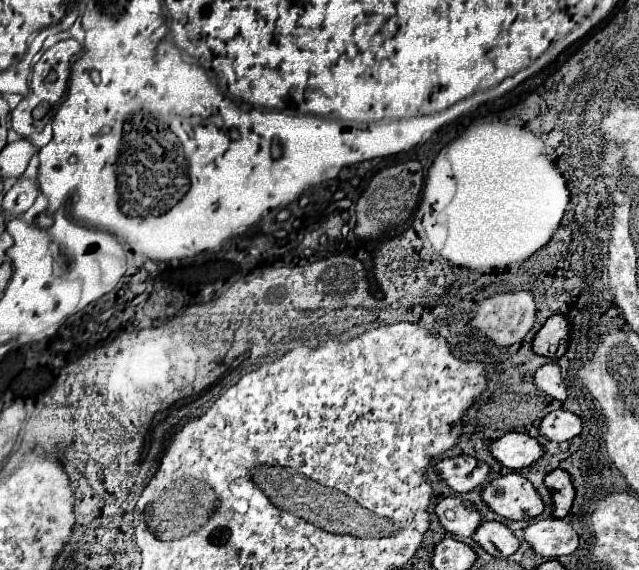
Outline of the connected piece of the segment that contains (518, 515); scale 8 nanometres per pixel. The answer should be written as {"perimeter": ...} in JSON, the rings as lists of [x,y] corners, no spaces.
{"perimeter":[[[508,473],[494,479],[482,491],[482,499],[504,519],[534,519],[544,513],[540,493],[520,473]]]}

